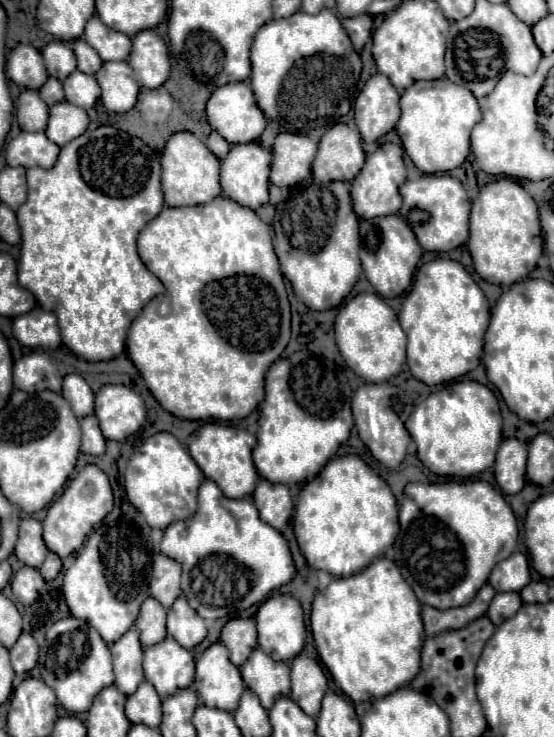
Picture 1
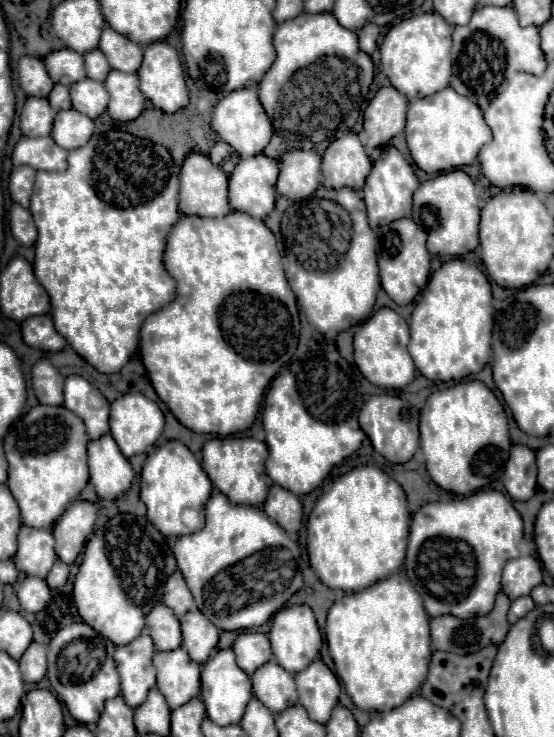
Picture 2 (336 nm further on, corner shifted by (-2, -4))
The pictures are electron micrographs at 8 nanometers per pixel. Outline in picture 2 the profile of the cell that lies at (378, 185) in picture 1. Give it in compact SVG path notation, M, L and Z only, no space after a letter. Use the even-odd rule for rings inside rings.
M387 146L383 150L381 158L373 164L371 174L369 174L365 188L363 188L363 200L367 204L371 228L379 228L379 226L391 224L393 220L411 216L411 200L413 200L413 192L417 188L419 188L419 180L413 174L413 168L407 162L407 158L397 148Z

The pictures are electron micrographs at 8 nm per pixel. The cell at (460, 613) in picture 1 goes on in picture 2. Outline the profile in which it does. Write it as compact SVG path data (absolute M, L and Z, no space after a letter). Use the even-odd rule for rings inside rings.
M499 592L495 608L491 610L491 614L485 614L485 616L479 616L479 618L473 618L473 620L459 620L455 616L431 618L431 642L433 642L433 648L465 656L465 654L479 652L481 648L485 648L489 644L499 646L501 640L505 640L505 636L509 632L509 622L507 622L509 604L511 604L511 600L503 592Z

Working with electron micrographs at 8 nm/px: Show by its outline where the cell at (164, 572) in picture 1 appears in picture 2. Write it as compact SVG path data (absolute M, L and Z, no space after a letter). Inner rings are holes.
M175 572L173 576L169 576L169 580L165 582L165 592L163 592L163 604L169 606L177 618L181 618L187 610L193 608L193 594L189 592L185 578L181 576L181 572Z

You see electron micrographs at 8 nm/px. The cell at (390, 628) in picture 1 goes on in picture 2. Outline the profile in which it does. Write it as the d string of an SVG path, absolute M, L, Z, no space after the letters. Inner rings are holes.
M393 574L361 592L337 600L325 624L329 654L347 694L361 710L387 712L417 692L431 660L429 614L409 580Z

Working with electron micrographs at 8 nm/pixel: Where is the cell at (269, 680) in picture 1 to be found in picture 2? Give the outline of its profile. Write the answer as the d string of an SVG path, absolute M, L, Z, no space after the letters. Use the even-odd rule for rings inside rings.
M275 660L263 664L253 674L251 682L253 682L253 696L259 698L275 714L297 704L293 674L285 672Z

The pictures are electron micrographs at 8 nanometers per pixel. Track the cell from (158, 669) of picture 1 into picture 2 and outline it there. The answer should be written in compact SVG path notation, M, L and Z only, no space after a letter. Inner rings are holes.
M183 648L157 652L153 656L157 668L157 688L165 696L169 708L179 708L185 700L199 696L201 666L189 658Z

